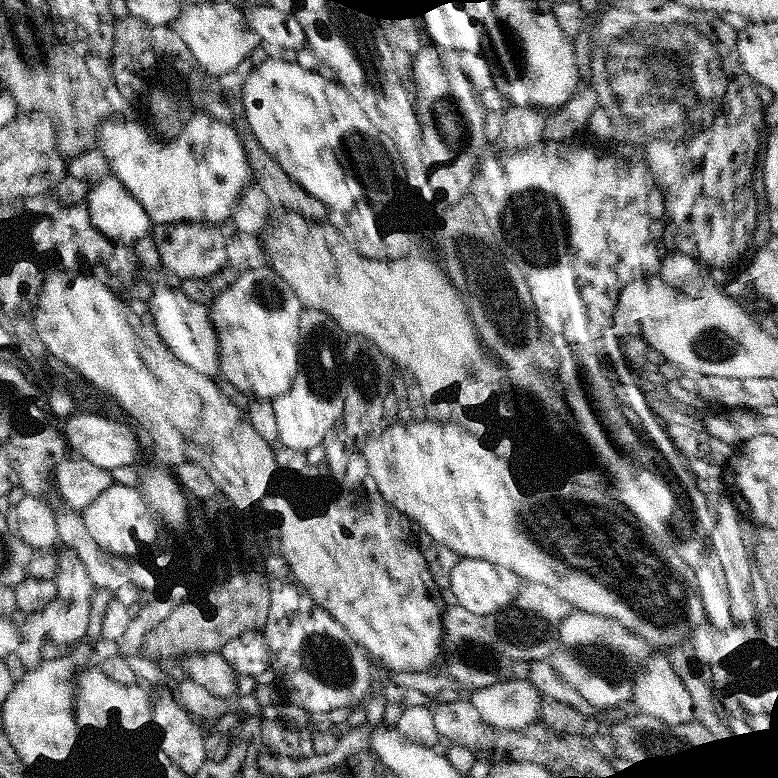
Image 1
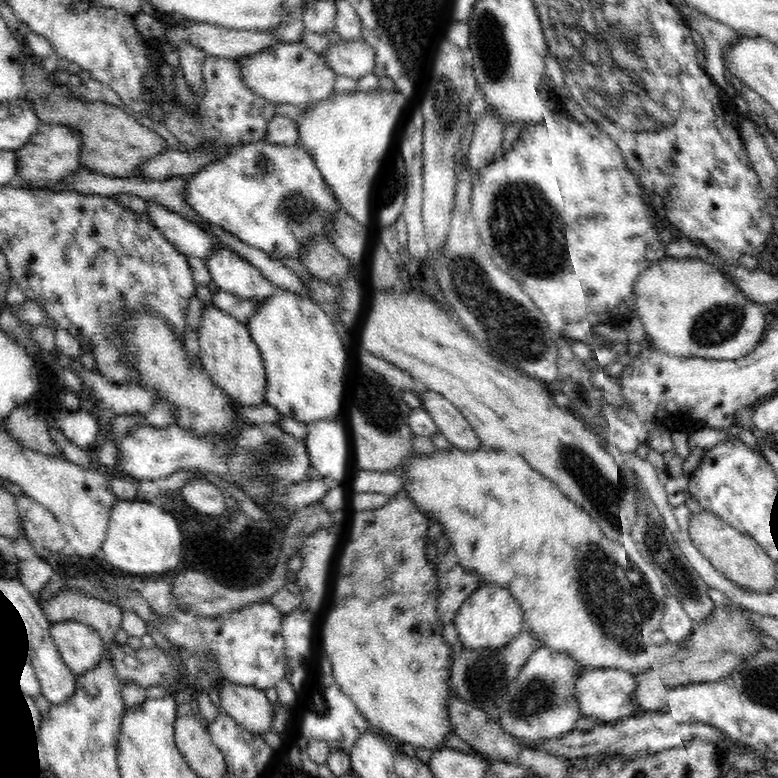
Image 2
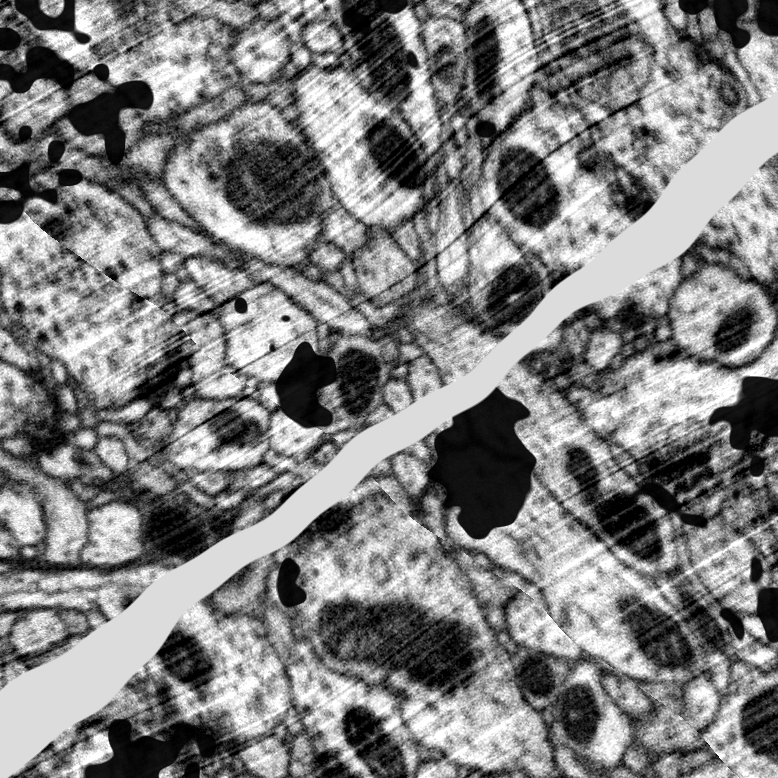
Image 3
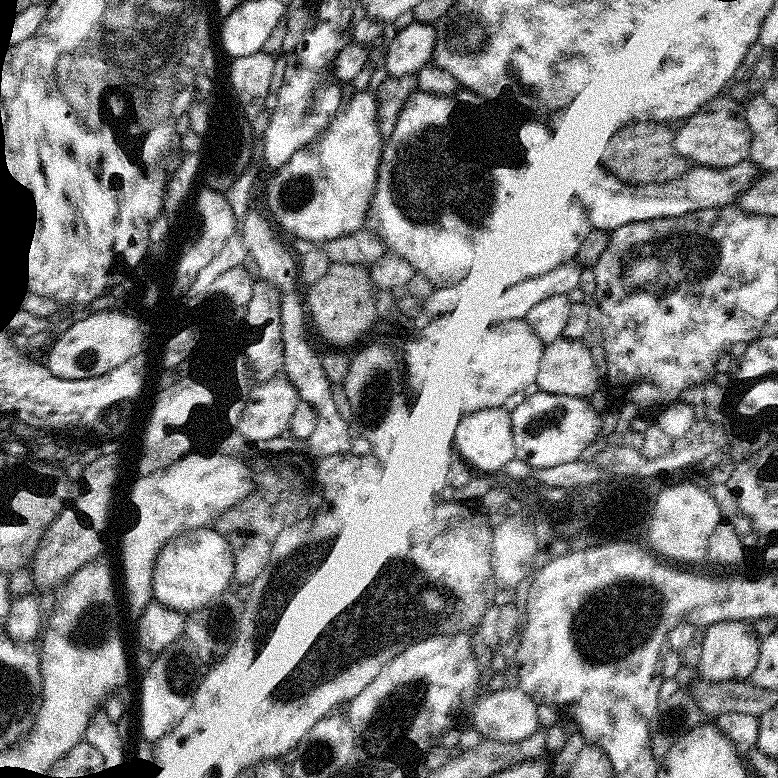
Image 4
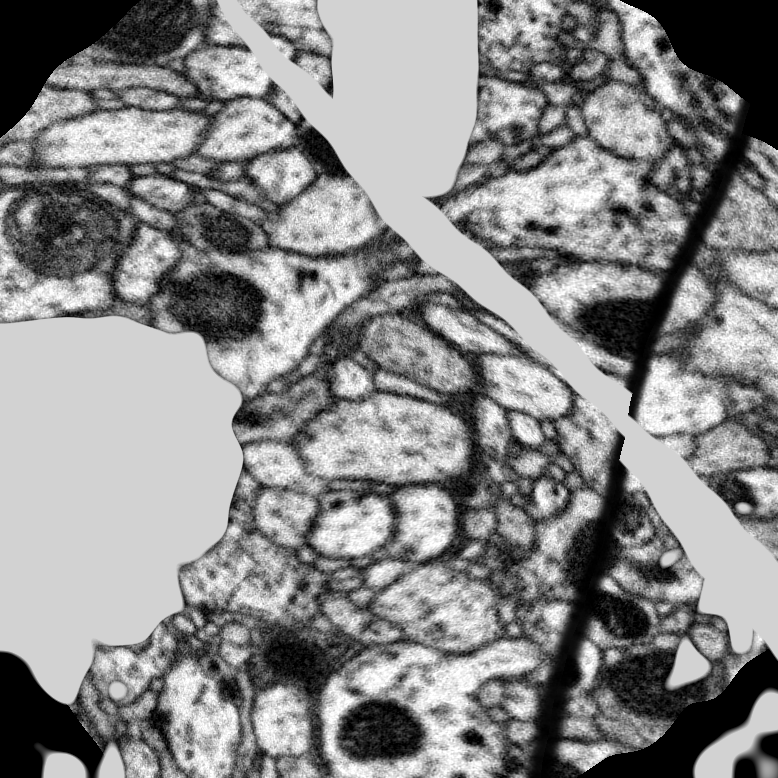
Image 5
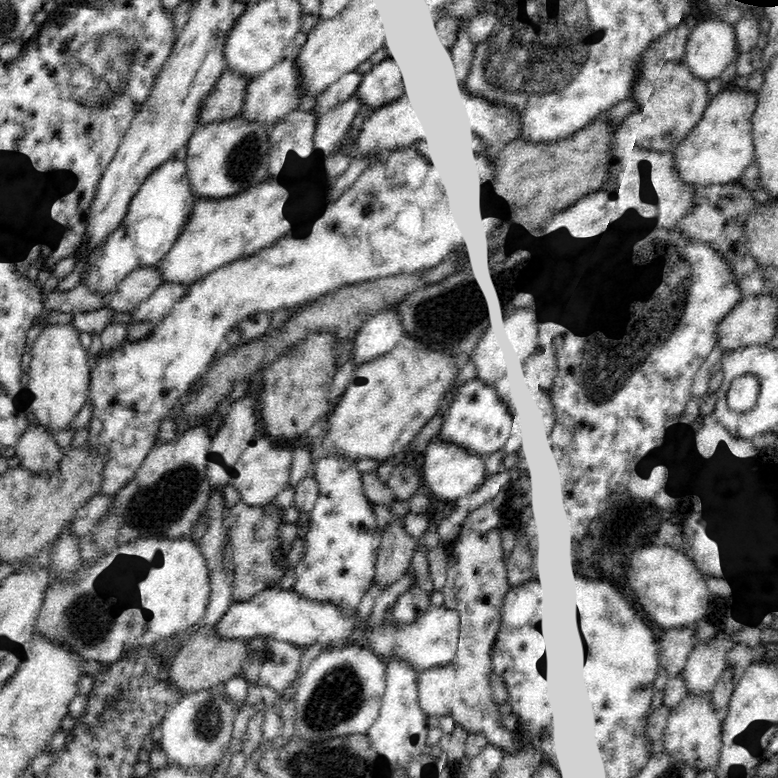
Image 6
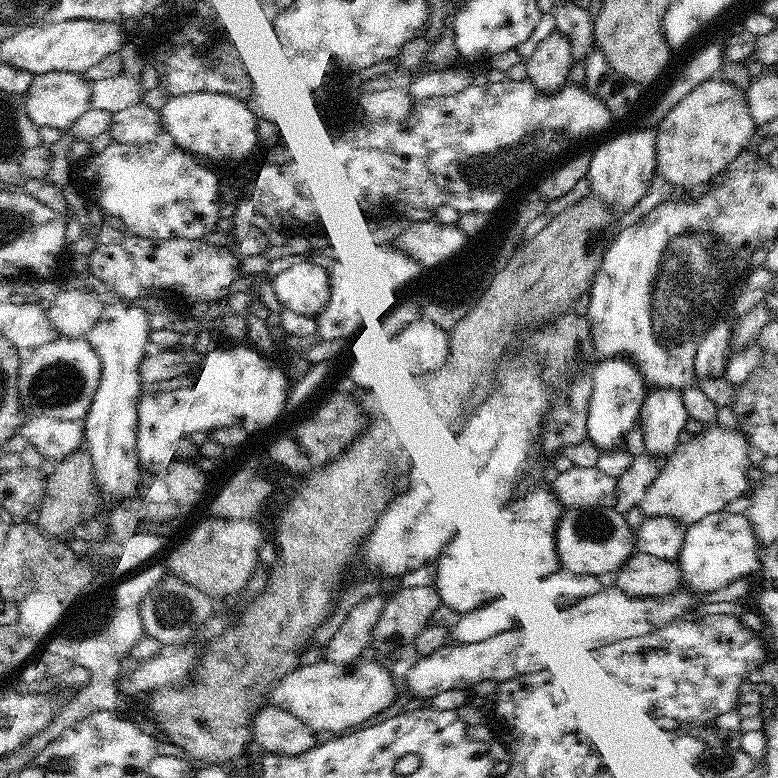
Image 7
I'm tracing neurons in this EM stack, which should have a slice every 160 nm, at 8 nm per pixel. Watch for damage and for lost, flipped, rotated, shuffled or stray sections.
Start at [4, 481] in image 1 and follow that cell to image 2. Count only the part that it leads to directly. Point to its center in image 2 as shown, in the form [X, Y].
[0, 508]

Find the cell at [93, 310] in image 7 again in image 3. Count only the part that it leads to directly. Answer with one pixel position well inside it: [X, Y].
[268, 760]

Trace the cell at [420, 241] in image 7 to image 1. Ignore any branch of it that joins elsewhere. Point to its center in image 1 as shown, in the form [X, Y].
[184, 325]

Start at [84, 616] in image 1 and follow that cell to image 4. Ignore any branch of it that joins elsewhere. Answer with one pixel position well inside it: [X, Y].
[730, 649]

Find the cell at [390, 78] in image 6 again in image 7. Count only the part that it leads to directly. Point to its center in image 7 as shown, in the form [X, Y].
[661, 416]

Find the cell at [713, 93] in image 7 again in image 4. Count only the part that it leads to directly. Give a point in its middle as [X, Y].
[716, 136]

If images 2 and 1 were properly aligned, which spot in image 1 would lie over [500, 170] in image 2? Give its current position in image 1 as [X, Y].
[517, 184]

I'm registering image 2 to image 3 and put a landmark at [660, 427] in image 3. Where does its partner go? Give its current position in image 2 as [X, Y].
[657, 414]

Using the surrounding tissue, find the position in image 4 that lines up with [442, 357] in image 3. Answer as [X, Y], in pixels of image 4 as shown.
[279, 357]

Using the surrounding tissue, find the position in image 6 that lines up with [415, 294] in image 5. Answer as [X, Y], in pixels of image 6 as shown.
[256, 339]

